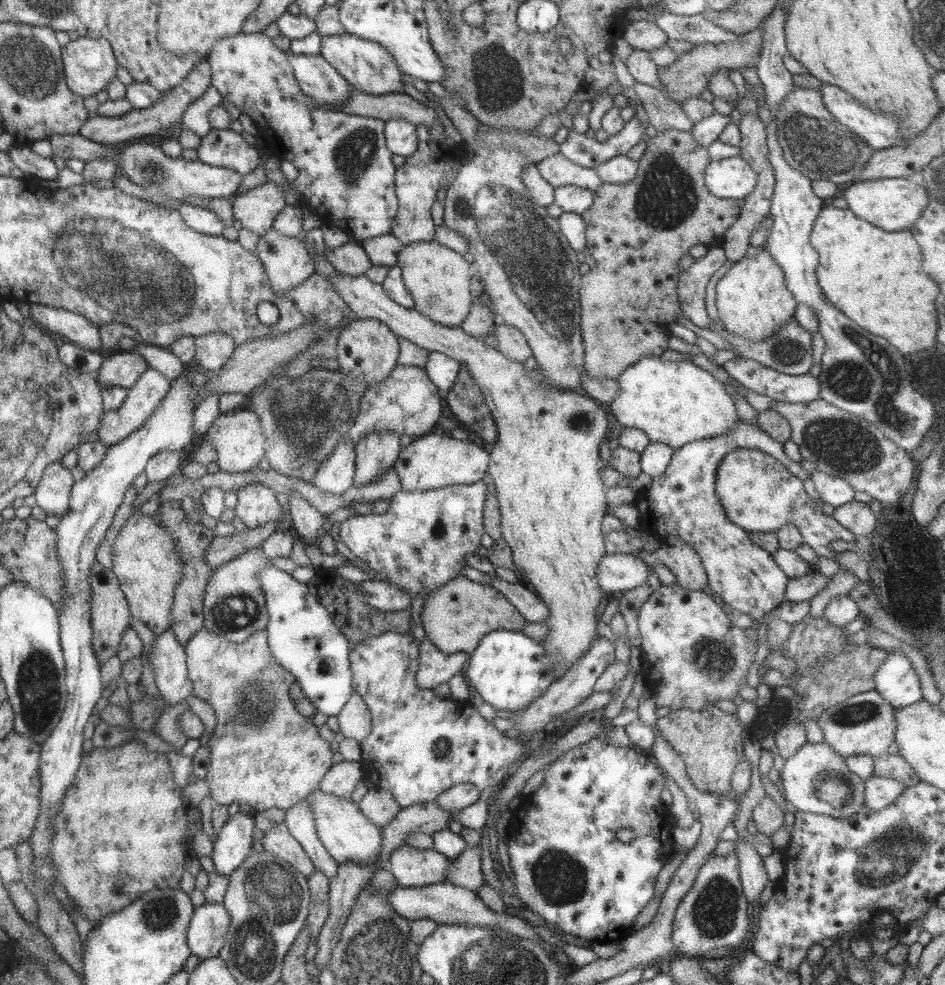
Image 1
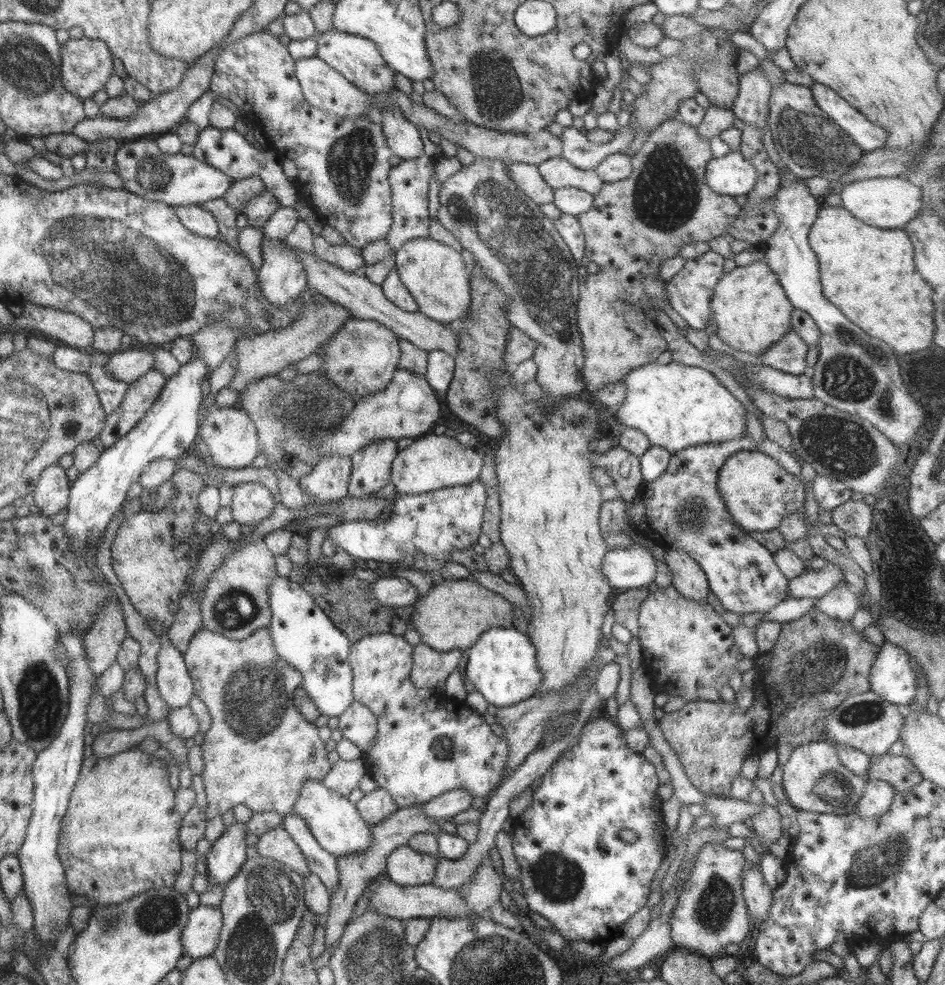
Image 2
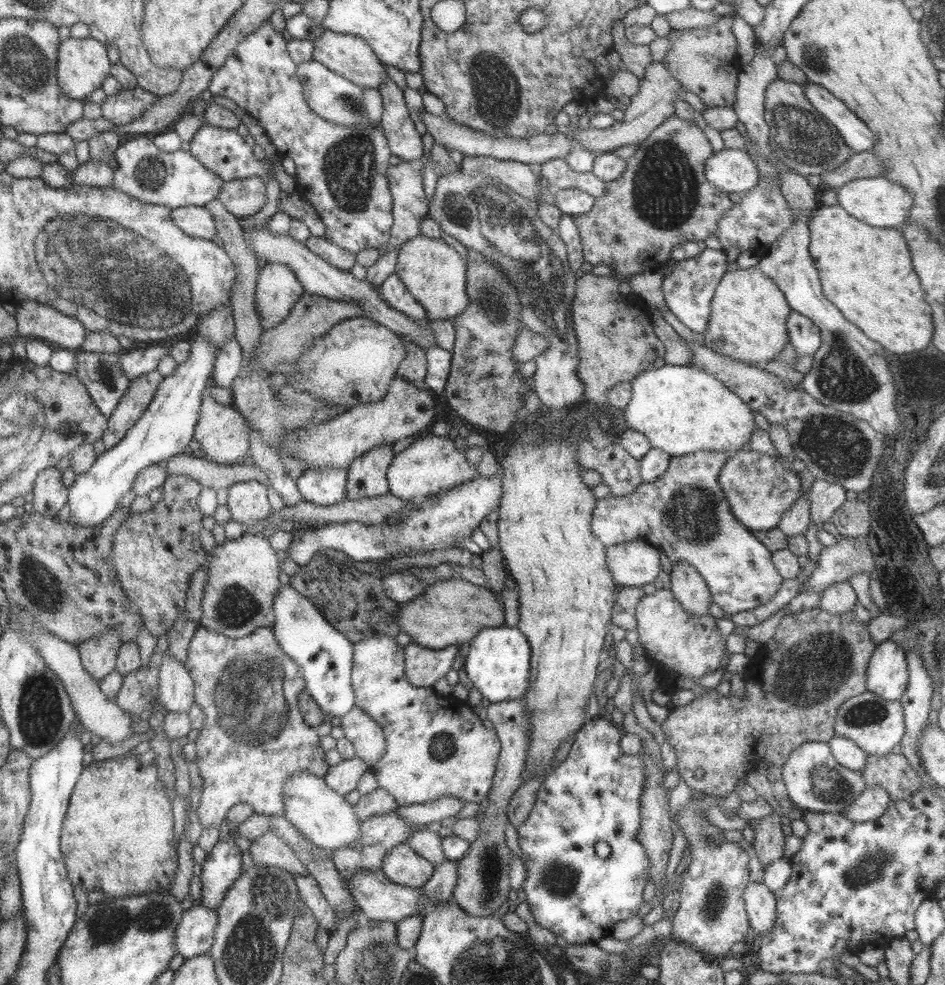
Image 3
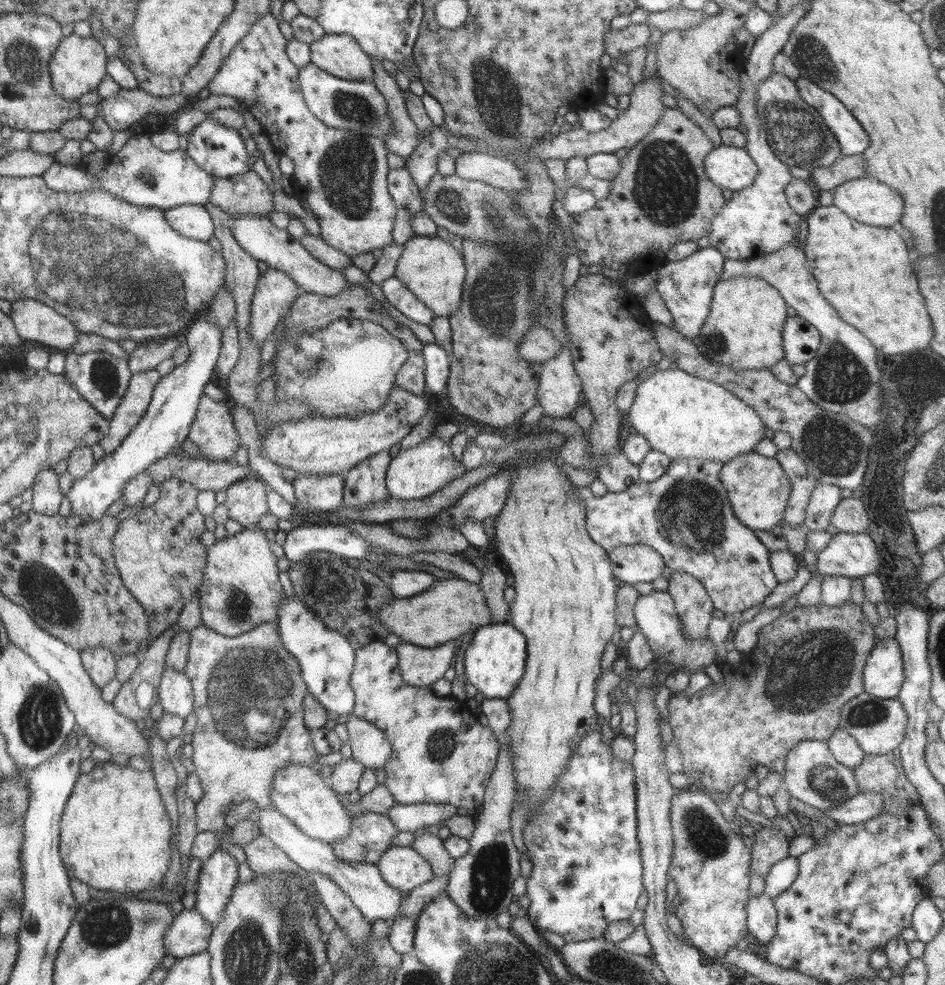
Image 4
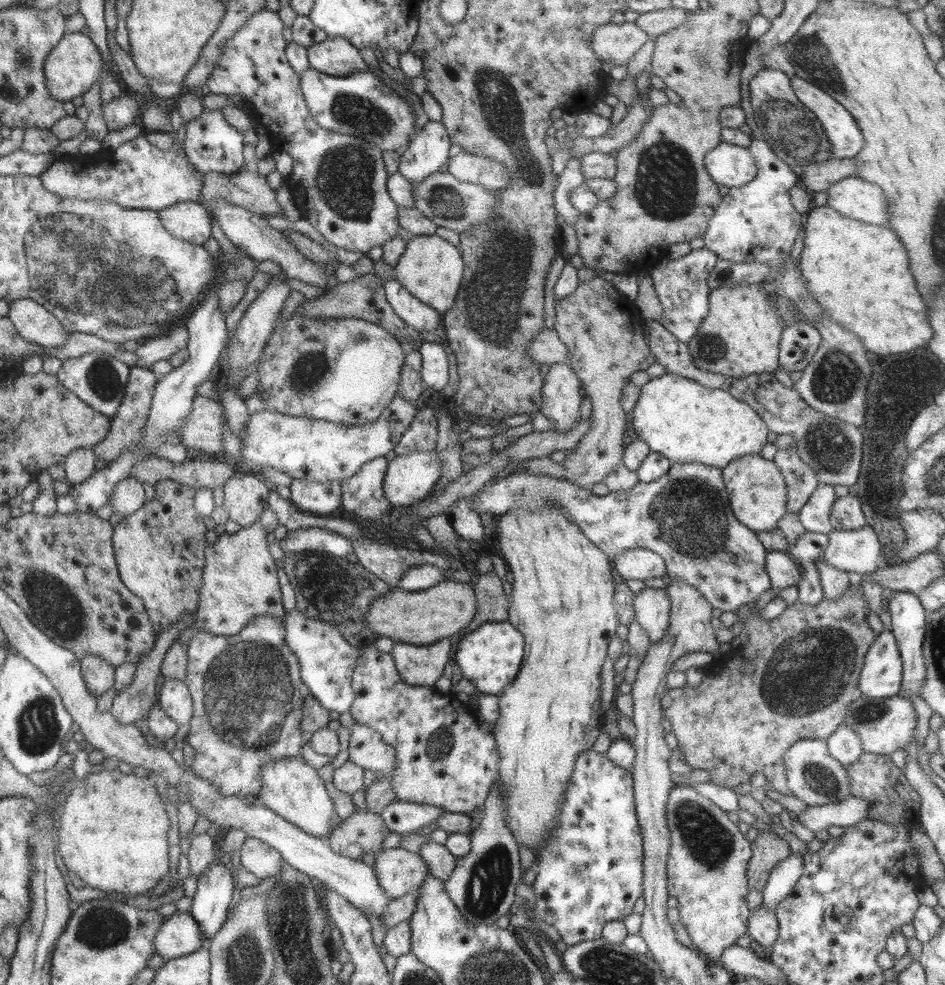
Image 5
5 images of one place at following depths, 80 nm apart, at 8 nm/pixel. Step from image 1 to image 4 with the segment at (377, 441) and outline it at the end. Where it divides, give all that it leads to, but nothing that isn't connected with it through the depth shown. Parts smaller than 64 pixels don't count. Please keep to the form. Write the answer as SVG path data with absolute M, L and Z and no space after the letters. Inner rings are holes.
M384 451L361 461L351 470L342 472L343 504L363 506L363 504L388 500L386 480L388 465L392 460L389 451Z

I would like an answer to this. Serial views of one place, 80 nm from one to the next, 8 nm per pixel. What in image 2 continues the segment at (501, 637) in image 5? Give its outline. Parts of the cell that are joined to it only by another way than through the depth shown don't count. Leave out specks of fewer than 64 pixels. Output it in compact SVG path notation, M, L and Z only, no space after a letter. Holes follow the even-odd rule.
M489 628L466 650L466 678L473 682L475 689L496 707L512 706L534 696L543 676L536 664L536 647L532 641L515 629Z

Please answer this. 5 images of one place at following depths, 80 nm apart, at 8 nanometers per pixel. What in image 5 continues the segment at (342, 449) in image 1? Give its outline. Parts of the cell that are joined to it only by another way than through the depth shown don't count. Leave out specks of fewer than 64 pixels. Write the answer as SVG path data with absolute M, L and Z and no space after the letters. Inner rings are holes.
M293 479L289 499L300 510L315 515L328 515L341 504L341 482L310 482Z

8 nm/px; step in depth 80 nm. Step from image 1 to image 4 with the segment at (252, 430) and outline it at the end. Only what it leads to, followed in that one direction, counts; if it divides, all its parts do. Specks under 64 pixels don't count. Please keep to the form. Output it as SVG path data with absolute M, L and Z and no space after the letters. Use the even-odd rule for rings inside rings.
M204 395L199 400L195 417L188 440L196 444L208 460L234 462L237 446L242 444L239 444L240 434L236 433L236 420L230 404Z

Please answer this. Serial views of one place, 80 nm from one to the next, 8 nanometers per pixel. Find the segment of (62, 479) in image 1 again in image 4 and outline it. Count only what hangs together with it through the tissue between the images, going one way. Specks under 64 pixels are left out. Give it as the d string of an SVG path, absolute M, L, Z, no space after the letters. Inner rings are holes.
M53 469L39 472L31 488L33 488L32 510L46 516L58 515L62 494L58 490L58 475L54 474Z

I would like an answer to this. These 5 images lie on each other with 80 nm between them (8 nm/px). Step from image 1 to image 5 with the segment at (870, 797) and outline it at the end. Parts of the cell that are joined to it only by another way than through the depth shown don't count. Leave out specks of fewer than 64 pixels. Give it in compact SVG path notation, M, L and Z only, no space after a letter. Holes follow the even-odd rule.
M851 797L842 802L830 802L824 806L808 806L799 816L795 816L804 827L814 833L827 830L830 826L840 826L844 829L866 819L868 803Z

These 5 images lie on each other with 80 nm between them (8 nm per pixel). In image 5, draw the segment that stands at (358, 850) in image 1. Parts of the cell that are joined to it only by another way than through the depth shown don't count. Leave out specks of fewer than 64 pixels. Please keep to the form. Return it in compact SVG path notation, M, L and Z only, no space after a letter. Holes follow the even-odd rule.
M302 757L271 760L271 763L264 764L264 770L260 772L260 777L262 777L260 778L260 781L264 782L264 784L263 791L260 792L260 796L257 796L257 803L261 806L276 812L276 815L291 822L303 832L325 841L328 841L336 828L340 828L339 824L336 825L335 823L332 823L332 819L335 818L338 818L340 823L342 823L342 820L336 815L334 801L328 796L327 788L324 785L322 778L318 775L316 768L309 766Z

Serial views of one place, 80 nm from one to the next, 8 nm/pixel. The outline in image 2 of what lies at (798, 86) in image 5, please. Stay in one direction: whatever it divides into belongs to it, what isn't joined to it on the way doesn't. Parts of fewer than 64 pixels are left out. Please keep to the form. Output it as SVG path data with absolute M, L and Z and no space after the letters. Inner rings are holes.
M812 84L810 91L816 106L824 111L864 153L883 148L888 138L885 128L872 124L844 98L822 84Z

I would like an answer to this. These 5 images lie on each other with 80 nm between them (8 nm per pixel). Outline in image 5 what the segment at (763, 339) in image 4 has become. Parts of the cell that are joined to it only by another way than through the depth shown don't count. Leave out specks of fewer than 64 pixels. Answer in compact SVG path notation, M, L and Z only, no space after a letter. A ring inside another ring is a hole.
M760 281L757 284L736 285L736 287L721 287L710 291L710 312L698 332L690 342L688 349L692 354L692 363L704 371L720 374L726 377L742 378L754 374L774 373L779 368L781 332L785 328L776 301Z

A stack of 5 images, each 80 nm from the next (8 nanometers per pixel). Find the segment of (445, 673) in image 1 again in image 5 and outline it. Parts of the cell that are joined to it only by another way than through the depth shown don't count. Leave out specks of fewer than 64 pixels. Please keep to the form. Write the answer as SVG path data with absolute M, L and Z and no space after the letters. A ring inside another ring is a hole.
M450 639L429 645L394 643L391 655L401 679L413 687L433 687L450 660Z

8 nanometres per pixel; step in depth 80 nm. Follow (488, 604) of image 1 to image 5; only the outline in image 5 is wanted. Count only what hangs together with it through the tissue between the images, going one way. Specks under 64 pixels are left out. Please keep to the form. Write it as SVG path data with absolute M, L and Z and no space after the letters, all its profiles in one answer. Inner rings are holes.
M447 579L423 591L392 588L372 601L363 622L377 637L386 636L394 643L429 645L470 628L476 607L476 595L470 584Z

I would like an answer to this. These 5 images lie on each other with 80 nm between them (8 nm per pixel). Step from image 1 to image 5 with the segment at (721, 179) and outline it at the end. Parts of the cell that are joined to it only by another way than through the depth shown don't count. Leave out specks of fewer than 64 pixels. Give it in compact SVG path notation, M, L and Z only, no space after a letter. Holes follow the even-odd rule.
M722 141L707 152L704 166L716 184L743 187L757 175L755 158L748 148Z

